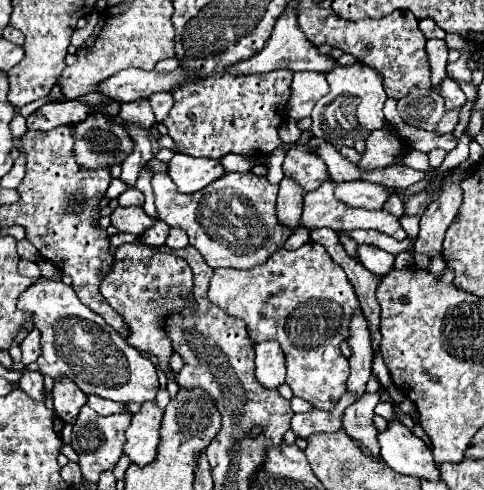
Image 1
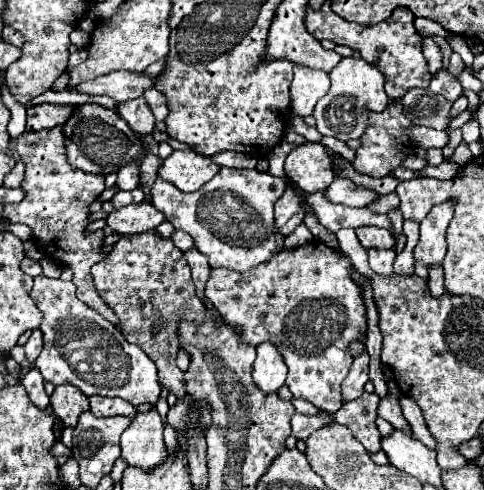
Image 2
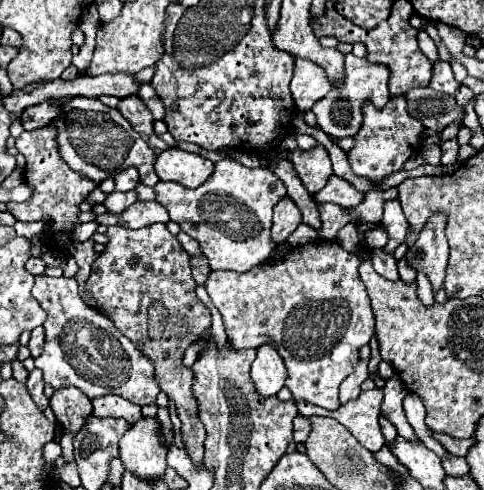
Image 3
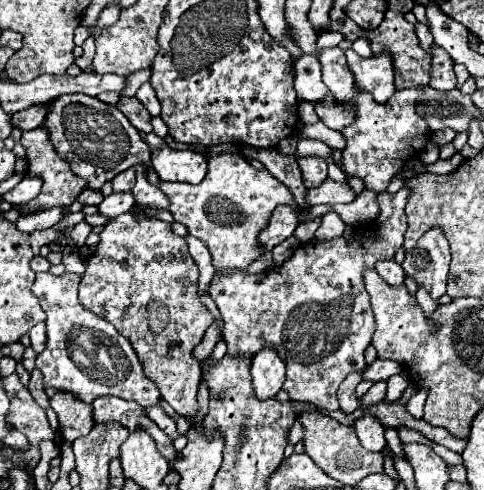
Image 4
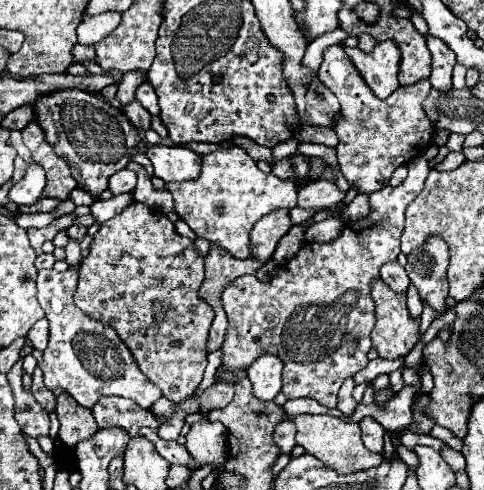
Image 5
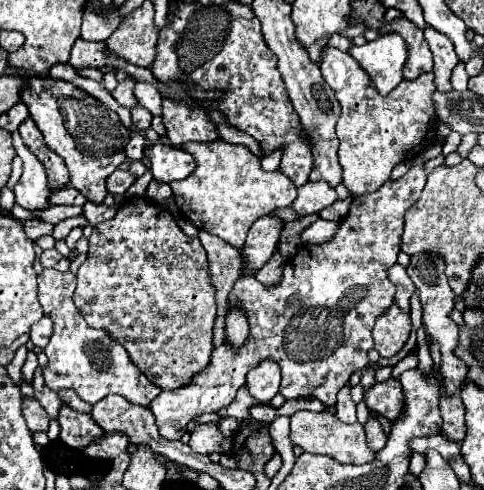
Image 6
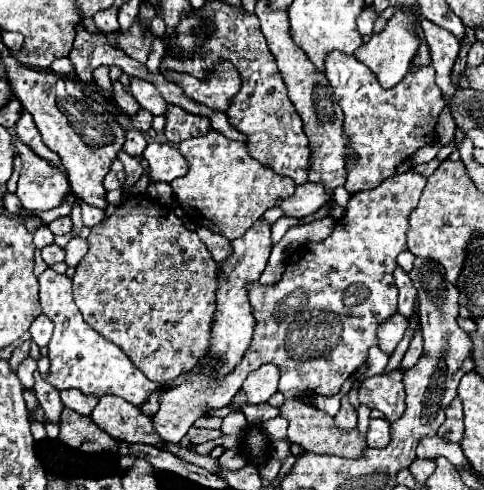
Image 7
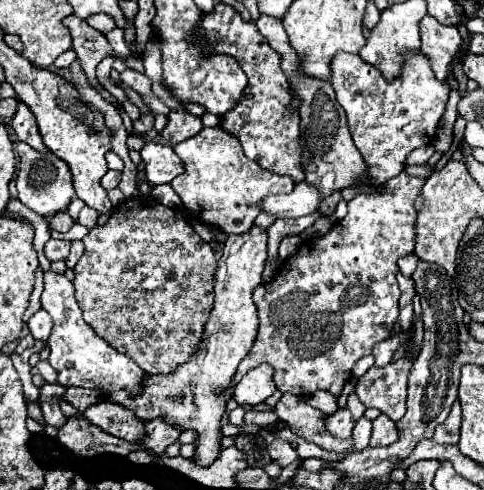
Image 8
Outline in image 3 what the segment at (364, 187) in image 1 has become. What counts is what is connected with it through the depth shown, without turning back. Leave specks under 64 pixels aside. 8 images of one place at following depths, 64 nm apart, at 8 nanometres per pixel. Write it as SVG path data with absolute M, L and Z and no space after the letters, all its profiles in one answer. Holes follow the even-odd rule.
M330 176L330 180L326 182L326 186L316 192L312 196L316 202L332 202L332 204L338 204L338 206L344 206L344 208L350 208L350 206L356 206L364 194L358 192L352 184L348 184L346 180L338 178L338 176Z

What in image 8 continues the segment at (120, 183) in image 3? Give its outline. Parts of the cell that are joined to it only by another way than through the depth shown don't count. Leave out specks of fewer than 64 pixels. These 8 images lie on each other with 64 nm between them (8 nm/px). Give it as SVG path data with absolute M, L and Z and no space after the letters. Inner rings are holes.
M108 170L108 172L102 176L102 180L100 180L100 182L102 182L102 188L104 188L104 190L116 188L116 186L120 184L120 176L122 176L122 174L120 174L118 170Z

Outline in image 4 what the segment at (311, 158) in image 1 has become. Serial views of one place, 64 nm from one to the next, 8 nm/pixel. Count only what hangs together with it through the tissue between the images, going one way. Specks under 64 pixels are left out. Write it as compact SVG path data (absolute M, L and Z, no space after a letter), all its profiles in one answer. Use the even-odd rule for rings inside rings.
M298 158L298 164L300 164L300 170L302 170L302 178L304 178L304 184L306 188L316 188L320 186L324 180L326 180L326 160L324 158Z

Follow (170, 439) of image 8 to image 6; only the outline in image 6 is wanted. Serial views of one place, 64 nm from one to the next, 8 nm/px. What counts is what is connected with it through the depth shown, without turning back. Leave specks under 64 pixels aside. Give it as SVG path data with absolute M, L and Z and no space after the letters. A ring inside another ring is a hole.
M414 158L410 170L402 178L388 180L372 194L354 196L350 212L344 220L340 220L336 236L318 246L302 246L298 254L286 264L280 284L264 286L254 276L240 278L234 284L228 300L244 308L250 322L250 336L236 354L226 344L214 348L210 364L192 378L192 384L176 388L176 392L160 392L156 400L150 402L156 416L156 426L166 440L180 440L186 434L186 426L204 412L218 412L226 408L234 400L238 388L244 386L248 370L256 368L256 364L260 364L262 360L276 360L280 364L280 394L286 400L312 396L326 406L336 404L336 394L340 392L340 388L344 388L344 384L356 370L362 370L368 364L368 350L374 348L372 324L394 304L396 286L388 280L388 268L396 264L396 256L400 254L404 214L420 198L420 192L426 184L422 166L424 162L420 158Z

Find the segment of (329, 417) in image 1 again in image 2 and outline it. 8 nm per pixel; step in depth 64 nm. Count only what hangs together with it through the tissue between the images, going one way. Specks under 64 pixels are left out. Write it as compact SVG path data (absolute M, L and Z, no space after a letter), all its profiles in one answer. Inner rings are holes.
M294 414L292 416L292 436L296 440L306 440L314 430L330 424L332 418L328 416L302 416L302 414Z

